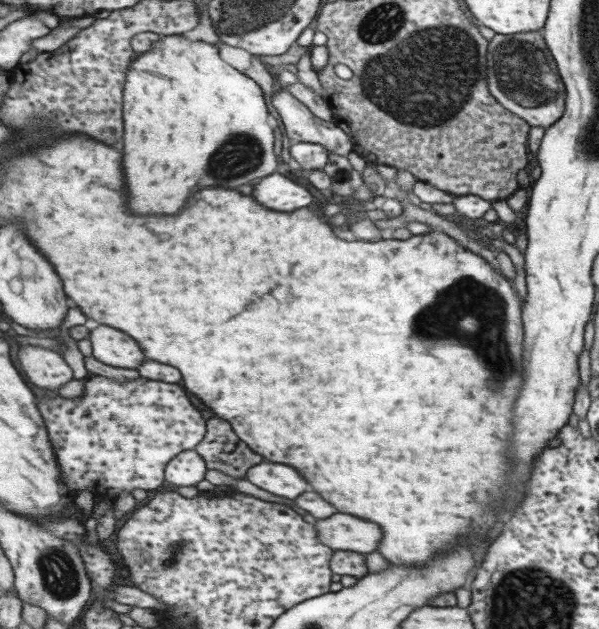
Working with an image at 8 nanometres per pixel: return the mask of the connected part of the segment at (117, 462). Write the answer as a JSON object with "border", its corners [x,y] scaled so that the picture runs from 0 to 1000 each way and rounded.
{"border":[[[157,598],[150,606],[142,606],[144,625],[134,634],[110,634],[110,631],[75,631],[65,633],[67,655],[73,657],[73,669],[80,669],[80,688],[87,688],[87,707],[93,707],[93,723],[100,727],[100,742],[107,746],[107,758],[114,758],[114,771],[120,777],[120,784],[127,787],[130,781],[154,781],[160,787],[174,787],[177,793],[197,790],[204,781],[224,781],[224,777],[240,777],[242,781],[269,779],[270,771],[279,762],[275,750],[279,739],[285,736],[295,725],[316,715],[327,715],[344,692],[344,666],[341,660],[331,653],[331,647],[321,644],[321,638],[314,638],[314,625],[307,625],[307,618],[301,612],[287,612],[287,609],[274,609],[274,606],[250,606],[250,603],[224,603],[224,606],[190,606],[180,599]]]}

